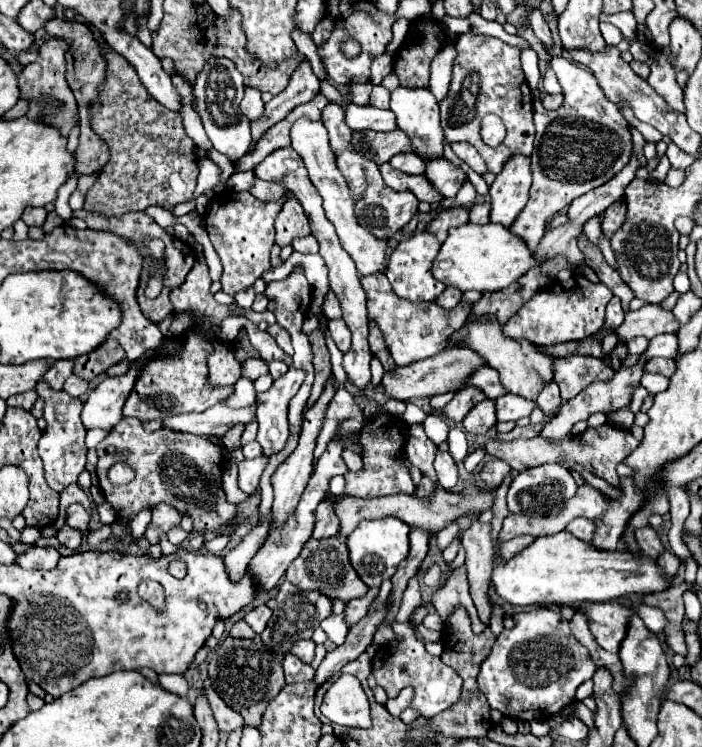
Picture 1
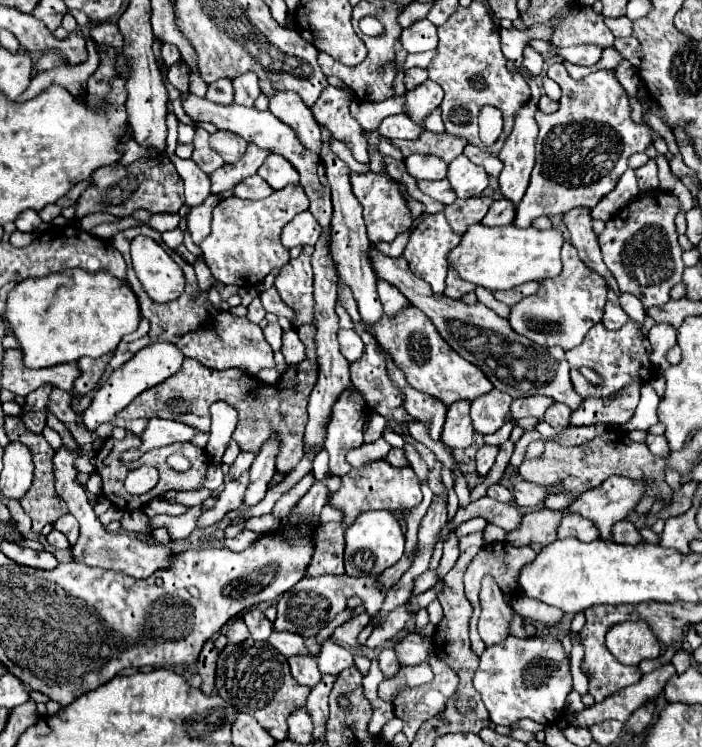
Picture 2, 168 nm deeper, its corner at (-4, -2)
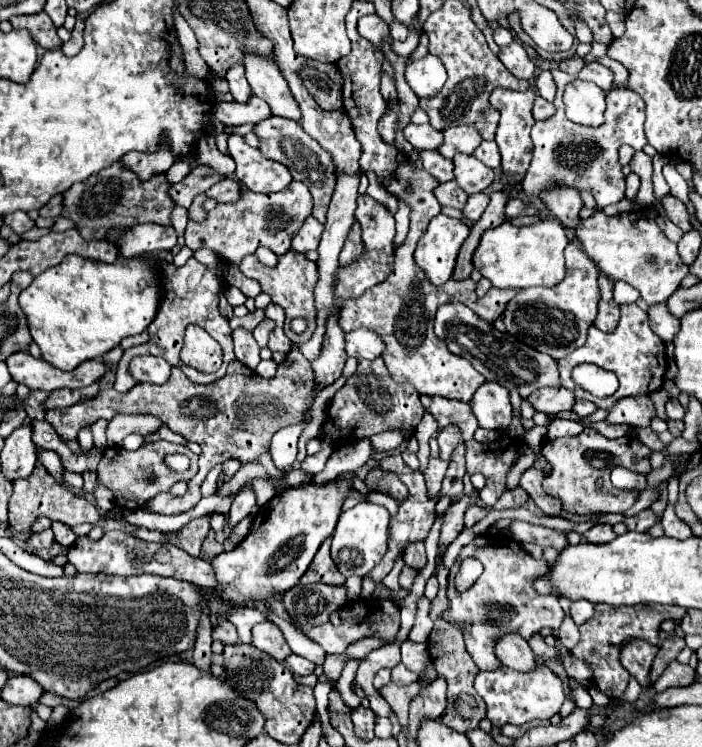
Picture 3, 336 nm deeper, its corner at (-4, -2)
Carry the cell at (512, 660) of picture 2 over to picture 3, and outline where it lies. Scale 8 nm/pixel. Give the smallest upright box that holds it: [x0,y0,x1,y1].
[475,666,565,728]

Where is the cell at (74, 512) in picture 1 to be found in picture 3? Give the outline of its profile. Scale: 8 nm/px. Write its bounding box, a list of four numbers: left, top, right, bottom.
[53,522,75,546]

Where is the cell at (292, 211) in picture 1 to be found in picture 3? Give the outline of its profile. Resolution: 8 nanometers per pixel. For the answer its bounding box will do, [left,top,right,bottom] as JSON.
[291,216,323,252]

